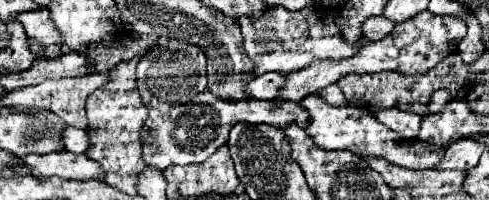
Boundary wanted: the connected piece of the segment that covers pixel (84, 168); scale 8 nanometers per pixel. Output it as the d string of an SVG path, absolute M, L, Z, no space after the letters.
M55 151L47 155L31 153L17 161L27 165L31 169L31 175L39 181L47 181L49 177L89 181L89 179L101 179L103 175L101 165L97 161L91 161L87 155L75 155L67 151Z

